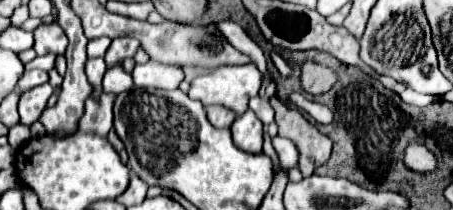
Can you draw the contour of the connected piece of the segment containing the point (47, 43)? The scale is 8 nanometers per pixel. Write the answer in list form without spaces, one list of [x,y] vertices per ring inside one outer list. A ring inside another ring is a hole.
[[[57,22],[41,24],[33,34],[35,34],[35,46],[33,48],[35,48],[37,56],[65,54],[69,40]]]

